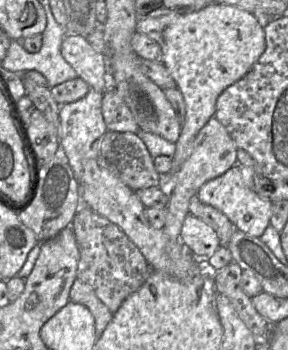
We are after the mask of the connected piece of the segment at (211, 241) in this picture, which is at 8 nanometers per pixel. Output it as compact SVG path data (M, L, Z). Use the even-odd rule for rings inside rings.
M188 214L184 219L180 239L200 260L208 260L221 246L221 241L215 230L191 214Z

